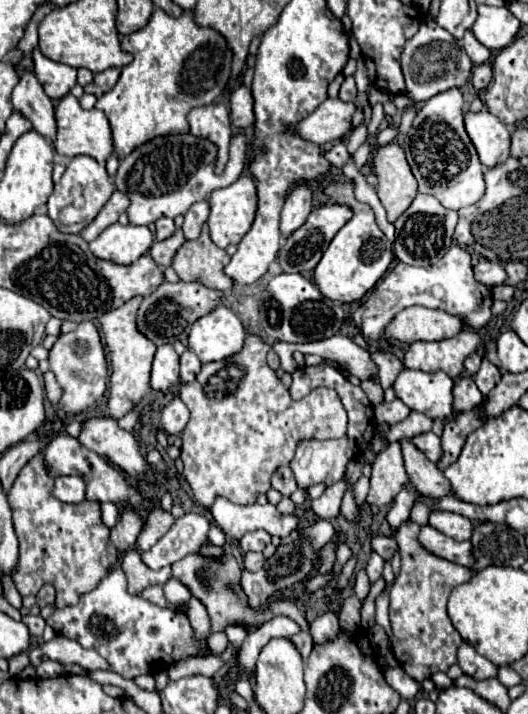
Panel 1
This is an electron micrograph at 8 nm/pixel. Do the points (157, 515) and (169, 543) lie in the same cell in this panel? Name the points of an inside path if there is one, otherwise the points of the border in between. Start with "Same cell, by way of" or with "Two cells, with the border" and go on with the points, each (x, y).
Two cells, with the border (141, 552), (151, 550), (152, 546), (164, 534), (170, 531), (175, 519)

